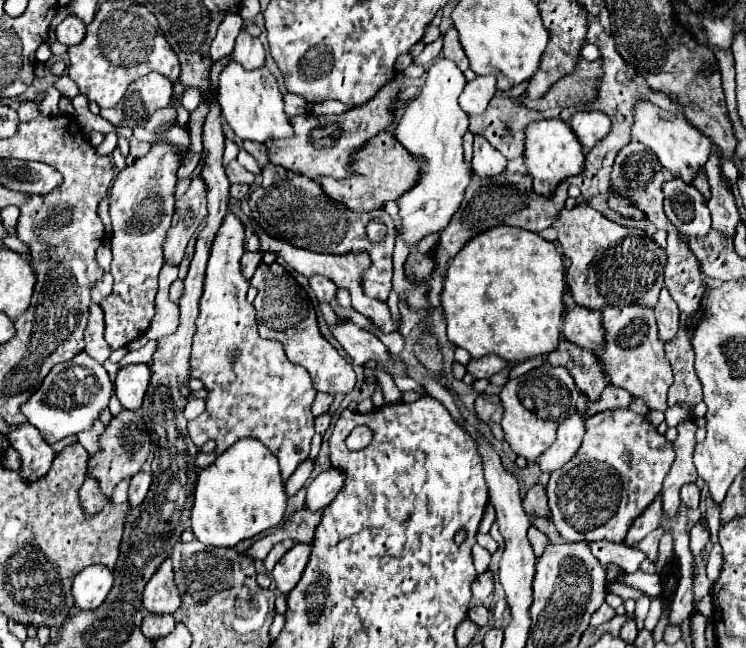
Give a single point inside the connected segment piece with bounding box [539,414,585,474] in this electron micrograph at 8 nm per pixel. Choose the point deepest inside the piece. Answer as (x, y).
(570, 433)

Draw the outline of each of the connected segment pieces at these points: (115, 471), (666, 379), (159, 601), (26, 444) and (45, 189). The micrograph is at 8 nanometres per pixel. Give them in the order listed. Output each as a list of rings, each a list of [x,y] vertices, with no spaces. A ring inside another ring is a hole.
[[[121,410],[117,416],[111,418],[111,422],[105,426],[105,432],[99,436],[99,450],[87,460],[87,476],[99,482],[99,490],[105,496],[111,496],[117,482],[133,478],[145,464],[147,456],[149,456],[149,434],[143,424],[143,418],[139,416],[139,412]]]
[[[625,306],[601,310],[601,324],[605,330],[605,348],[599,354],[605,374],[615,386],[629,390],[643,398],[651,410],[667,410],[667,390],[673,384],[673,370],[665,358],[665,344],[659,340],[655,312],[649,306]]]
[[[171,558],[159,566],[143,590],[143,606],[153,614],[173,614],[181,604],[177,588],[173,584],[173,566]]]
[[[31,424],[9,426],[7,440],[9,440],[9,446],[13,450],[17,450],[19,458],[21,458],[19,474],[25,482],[37,482],[41,476],[45,476],[49,472],[55,452],[41,438],[41,434],[35,426],[31,426]]]
[[[9,162],[9,188],[29,194],[49,194],[51,190],[59,188],[63,178],[61,174],[41,162]]]

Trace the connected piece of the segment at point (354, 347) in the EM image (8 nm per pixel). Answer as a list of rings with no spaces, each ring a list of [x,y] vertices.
[[[339,322],[329,328],[331,328],[331,334],[335,336],[335,340],[351,356],[353,364],[363,366],[367,360],[375,360],[385,366],[391,364],[387,346],[375,334],[367,332],[365,328],[359,328],[353,322]]]

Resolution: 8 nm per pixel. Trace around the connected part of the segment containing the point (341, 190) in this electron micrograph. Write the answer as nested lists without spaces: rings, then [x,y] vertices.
[[[381,132],[377,138],[371,138],[357,154],[353,154],[353,174],[349,178],[317,178],[323,192],[343,202],[353,212],[371,212],[383,208],[387,200],[397,200],[407,190],[411,190],[421,172],[421,158],[413,158],[393,136],[393,132]]]

